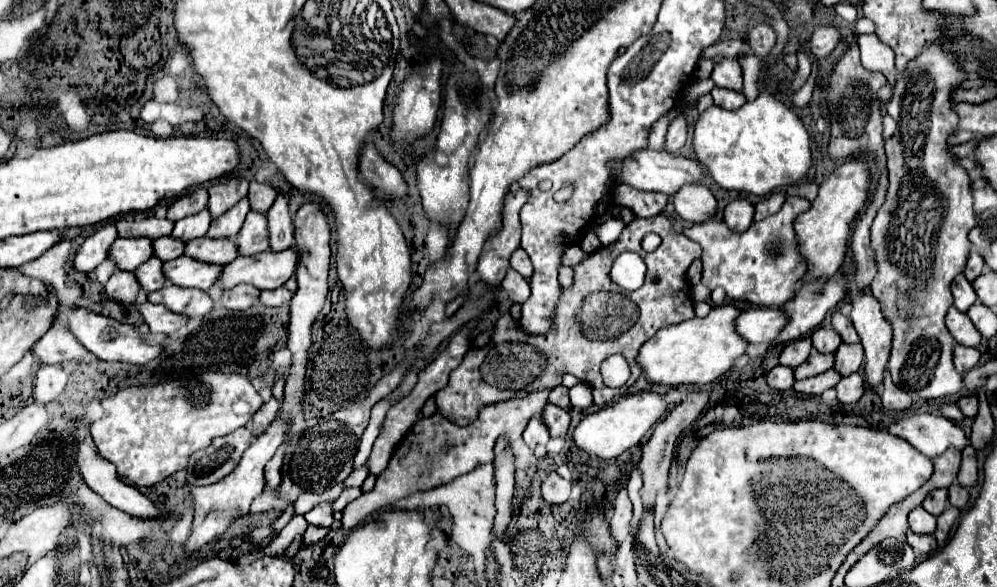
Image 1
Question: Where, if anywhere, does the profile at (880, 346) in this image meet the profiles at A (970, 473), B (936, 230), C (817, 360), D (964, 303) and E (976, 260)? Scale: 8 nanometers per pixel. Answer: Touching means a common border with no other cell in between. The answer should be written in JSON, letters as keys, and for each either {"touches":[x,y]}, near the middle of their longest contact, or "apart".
{"A":"apart","B":{"touches":[891,337]},"C":"apart","D":"apart","E":"apart"}

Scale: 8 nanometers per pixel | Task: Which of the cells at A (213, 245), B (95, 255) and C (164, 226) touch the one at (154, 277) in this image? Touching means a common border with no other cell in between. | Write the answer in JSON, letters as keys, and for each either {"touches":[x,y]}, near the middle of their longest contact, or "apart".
{"A":"apart","B":"apart","C":"apart"}

